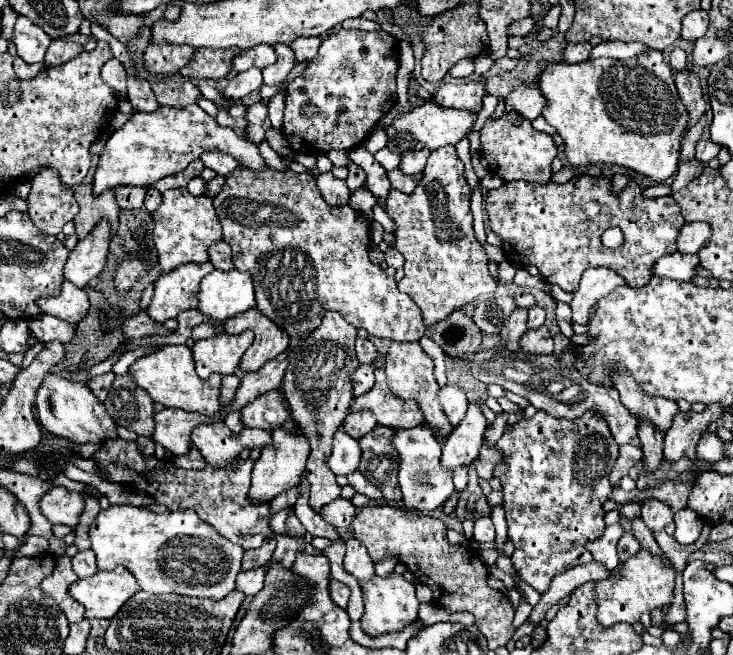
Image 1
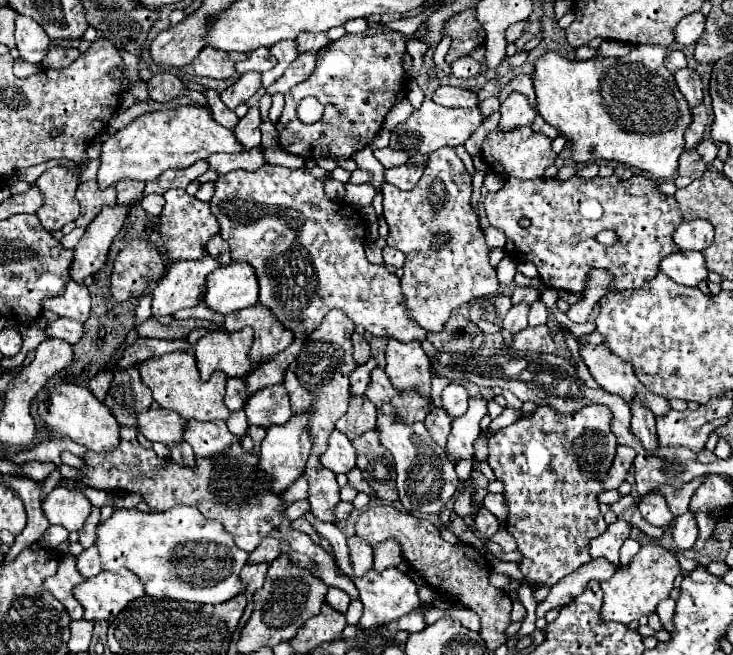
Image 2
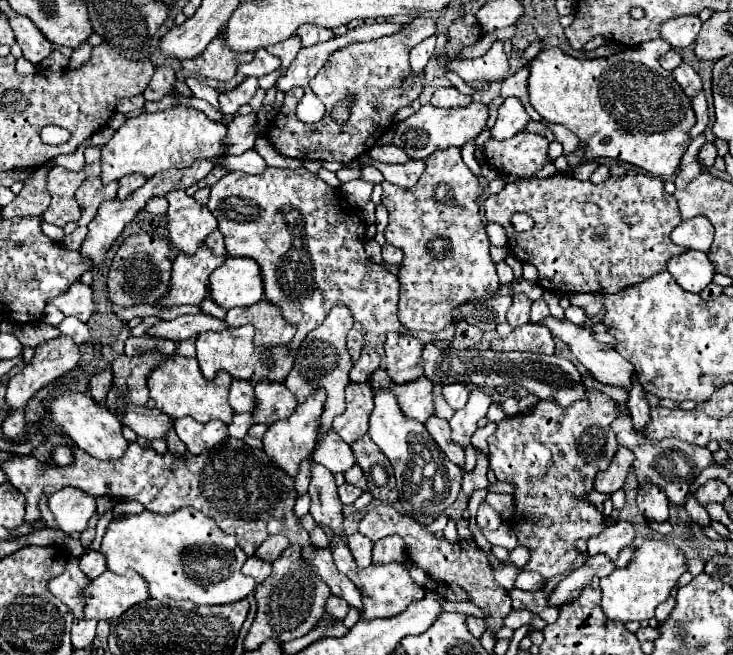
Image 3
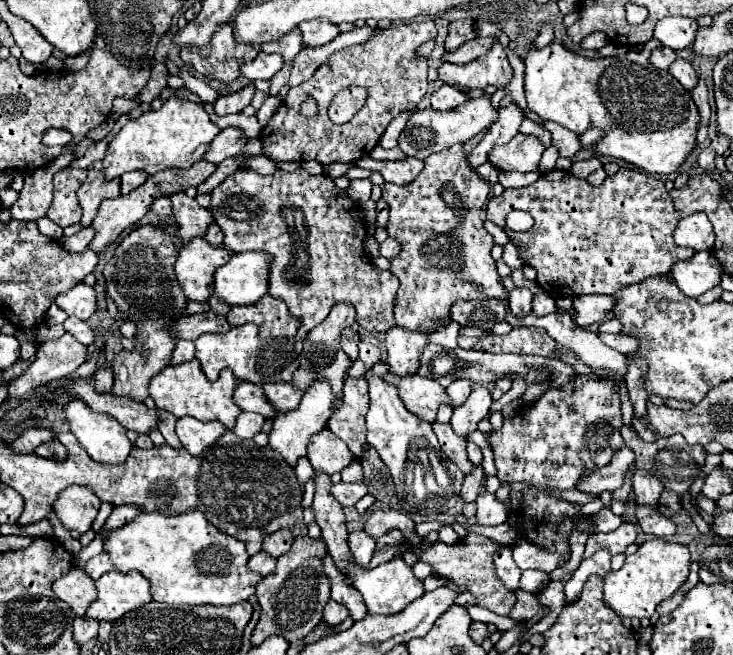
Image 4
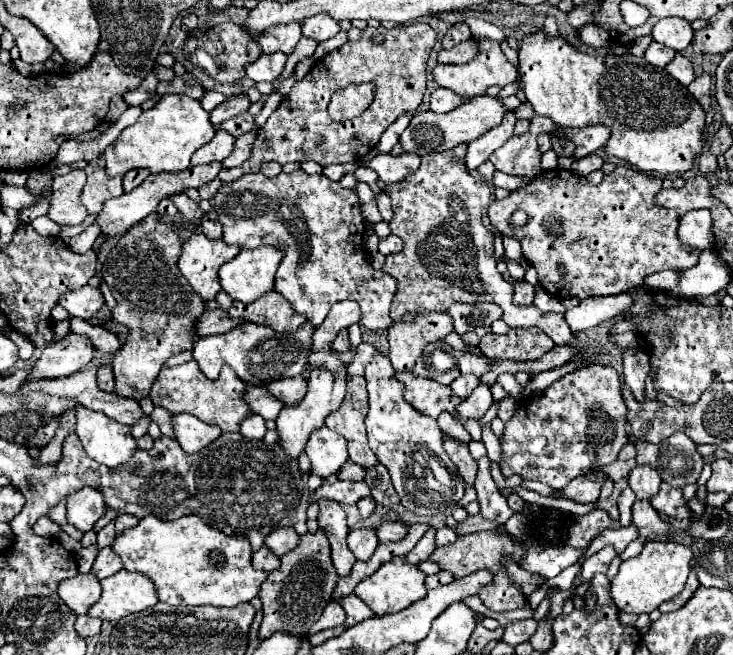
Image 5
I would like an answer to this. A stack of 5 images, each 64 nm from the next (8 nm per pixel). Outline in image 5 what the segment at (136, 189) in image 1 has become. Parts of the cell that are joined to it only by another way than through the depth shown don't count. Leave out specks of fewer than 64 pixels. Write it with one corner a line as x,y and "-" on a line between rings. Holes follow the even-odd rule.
132,170
124,174
124,192
132,192
136,186
140,186
144,182
144,178
148,176
146,170

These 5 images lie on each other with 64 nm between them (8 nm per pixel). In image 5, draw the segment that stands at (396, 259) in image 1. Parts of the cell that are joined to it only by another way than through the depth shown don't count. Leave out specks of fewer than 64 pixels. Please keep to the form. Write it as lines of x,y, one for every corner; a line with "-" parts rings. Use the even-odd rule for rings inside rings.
390,234
384,240
380,240
380,246
378,246
380,254
384,254
384,256
396,254
396,252
400,252
400,248
402,248
402,240
398,236
394,236
394,234

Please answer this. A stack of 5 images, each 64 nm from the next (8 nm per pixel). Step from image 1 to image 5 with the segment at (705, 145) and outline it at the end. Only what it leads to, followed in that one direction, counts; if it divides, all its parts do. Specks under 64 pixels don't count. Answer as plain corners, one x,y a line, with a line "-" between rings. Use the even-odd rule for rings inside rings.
702,152
698,156
698,168
700,172
706,176
706,174
712,174
716,170
716,156
710,154
710,152

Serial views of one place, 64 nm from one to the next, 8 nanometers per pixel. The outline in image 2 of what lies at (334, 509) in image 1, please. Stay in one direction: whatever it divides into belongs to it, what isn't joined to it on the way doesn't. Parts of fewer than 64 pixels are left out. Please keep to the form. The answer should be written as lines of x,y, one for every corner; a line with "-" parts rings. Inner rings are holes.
338,502
336,508
334,508
334,516
336,516
336,524
340,522
346,522
350,518
350,512
352,512
352,504
350,502

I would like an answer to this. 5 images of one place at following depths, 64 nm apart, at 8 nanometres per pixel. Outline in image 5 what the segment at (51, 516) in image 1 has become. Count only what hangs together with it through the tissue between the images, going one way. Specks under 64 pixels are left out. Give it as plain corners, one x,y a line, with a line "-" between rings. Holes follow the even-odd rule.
84,486
78,492
72,492
66,498
66,518
68,524
76,526
82,532
92,530
94,522
104,514
106,504
102,500
102,494
96,488

